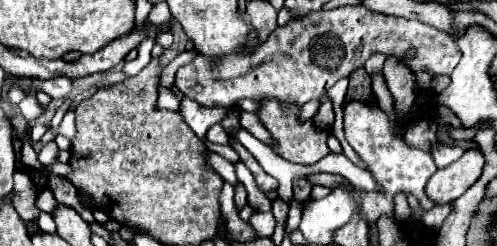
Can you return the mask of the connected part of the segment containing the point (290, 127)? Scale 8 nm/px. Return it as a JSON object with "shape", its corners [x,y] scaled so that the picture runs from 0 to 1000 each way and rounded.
{"shape":[[[527,398],[523,407],[523,447],[519,447],[519,480],[523,504],[547,545],[547,610],[567,634],[579,659],[596,659],[596,667],[612,667],[612,675],[628,675],[640,650],[648,650],[652,634],[664,626],[664,602],[656,585],[660,569],[660,528],[644,528],[632,512],[632,488],[604,488],[604,431],[584,431],[579,455],[575,439],[551,407],[551,398]]]}

